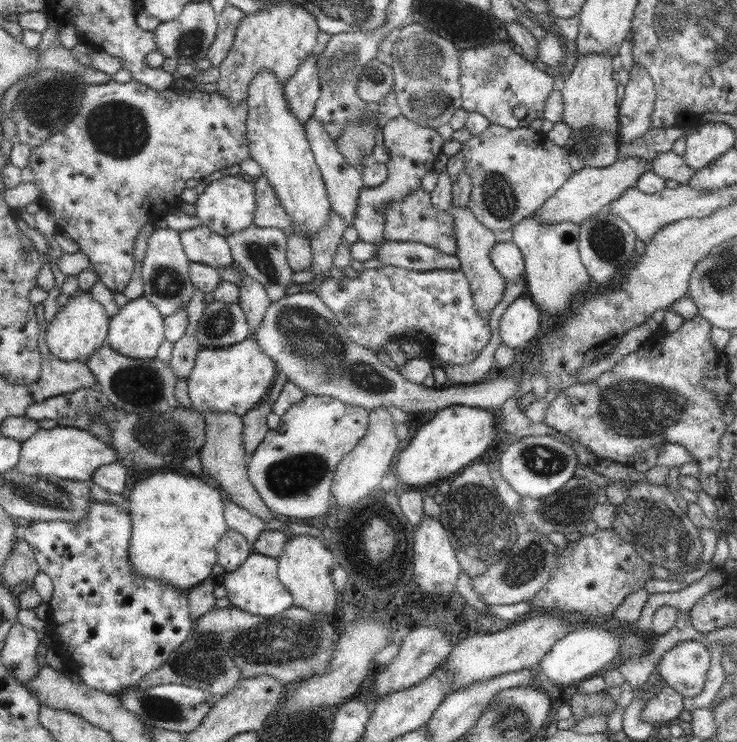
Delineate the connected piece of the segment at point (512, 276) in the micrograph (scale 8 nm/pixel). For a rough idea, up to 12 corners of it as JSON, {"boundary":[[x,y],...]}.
{"boundary":[[511,241],[495,243],[488,257],[505,281],[523,275],[520,250]]}

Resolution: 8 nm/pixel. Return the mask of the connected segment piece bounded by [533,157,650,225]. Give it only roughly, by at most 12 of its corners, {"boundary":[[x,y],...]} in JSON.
{"boundary":[[631,157],[573,171],[533,216],[581,224],[650,170]]}

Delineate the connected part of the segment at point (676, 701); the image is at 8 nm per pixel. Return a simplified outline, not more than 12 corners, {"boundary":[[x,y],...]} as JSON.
{"boundary":[[660,688],[647,700],[641,721],[677,721],[682,694]]}

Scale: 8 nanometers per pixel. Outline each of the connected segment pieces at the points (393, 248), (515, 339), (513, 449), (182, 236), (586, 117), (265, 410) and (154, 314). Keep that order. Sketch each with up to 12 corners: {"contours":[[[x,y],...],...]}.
{"contours":[[[418,242],[374,245],[376,259],[407,270],[459,269],[455,255]],[[527,294],[498,320],[500,342],[520,351],[539,330],[539,313]],[[549,435],[504,447],[499,474],[520,497],[546,497],[577,460]],[[201,224],[180,230],[188,262],[230,266],[226,237]],[[609,54],[578,56],[561,122],[617,137]],[[267,396],[243,417],[242,447],[247,457],[268,432]],[[134,298],[110,317],[107,346],[155,358],[165,318]]]}

